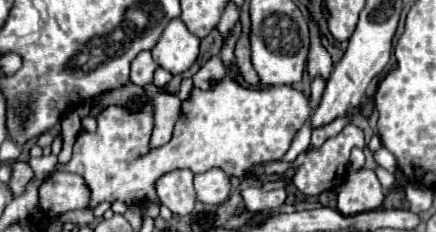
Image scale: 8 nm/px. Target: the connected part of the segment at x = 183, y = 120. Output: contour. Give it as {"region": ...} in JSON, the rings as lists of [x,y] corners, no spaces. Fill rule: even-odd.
{"region":[[[225,78],[209,92],[195,88],[193,96],[181,104],[181,118],[177,120],[171,142],[153,150],[149,150],[153,106],[147,104],[141,112],[109,106],[97,116],[95,134],[81,132],[77,136],[71,162],[65,166],[59,164],[59,170],[75,172],[87,180],[91,188],[91,206],[103,200],[157,202],[155,180],[175,168],[189,168],[195,172],[221,168],[229,176],[243,176],[257,162],[279,160],[309,114],[309,98],[301,90],[291,86],[243,88],[231,78]]]}

